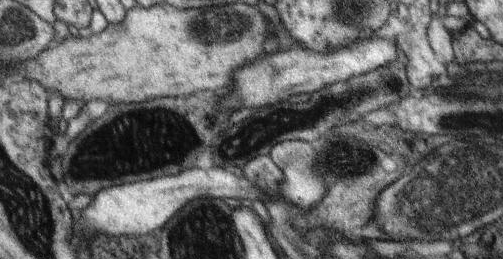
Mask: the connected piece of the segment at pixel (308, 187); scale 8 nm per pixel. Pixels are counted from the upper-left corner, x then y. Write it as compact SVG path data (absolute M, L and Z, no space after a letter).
M283 141L276 144L272 155L276 165L284 172L278 193L294 205L311 208L327 193L322 177L314 172L315 150L307 142Z

